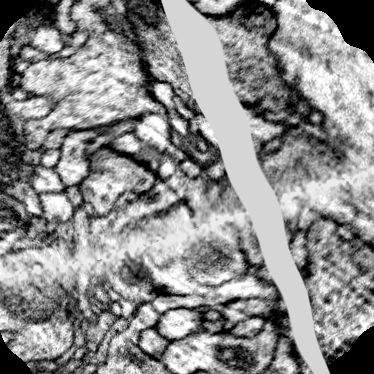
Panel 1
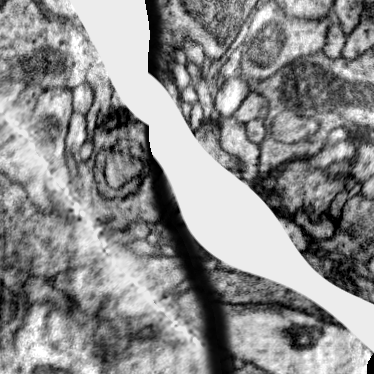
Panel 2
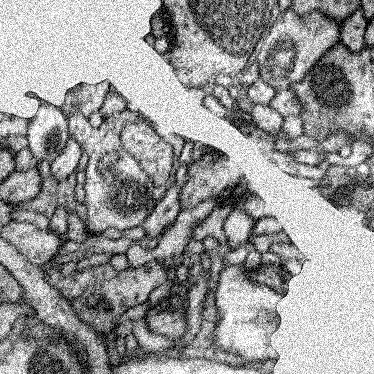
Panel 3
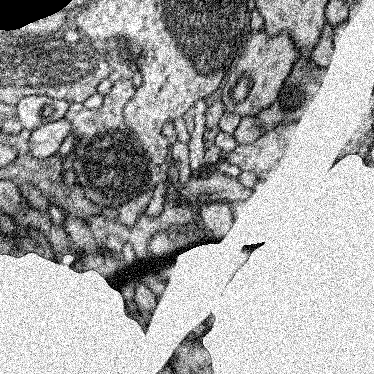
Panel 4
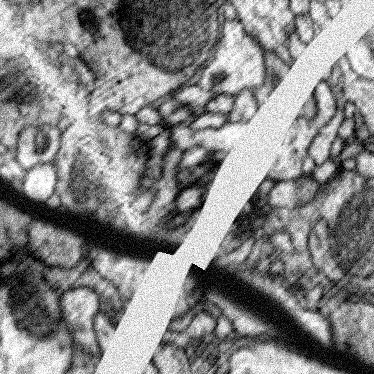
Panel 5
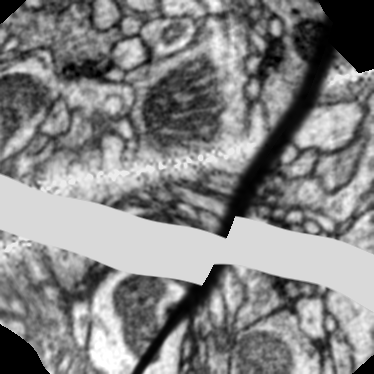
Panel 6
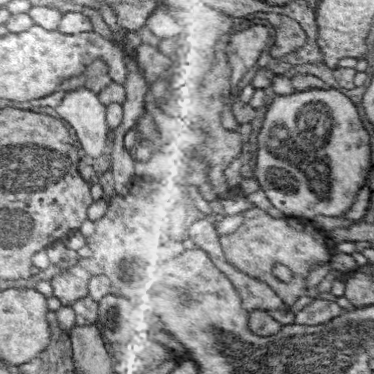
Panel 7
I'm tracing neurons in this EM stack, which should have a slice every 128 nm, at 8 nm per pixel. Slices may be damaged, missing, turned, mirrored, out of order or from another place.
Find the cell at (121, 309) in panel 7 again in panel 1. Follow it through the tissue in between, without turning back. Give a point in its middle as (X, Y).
(232, 355)

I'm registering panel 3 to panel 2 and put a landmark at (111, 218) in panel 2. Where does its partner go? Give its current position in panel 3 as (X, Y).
(102, 230)

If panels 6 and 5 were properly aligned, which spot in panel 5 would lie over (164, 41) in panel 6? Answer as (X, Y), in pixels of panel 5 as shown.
(45, 156)

